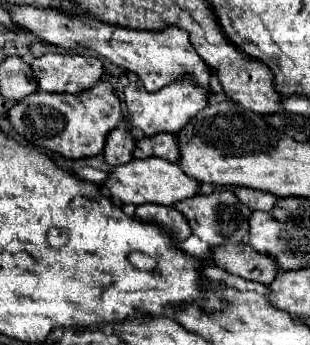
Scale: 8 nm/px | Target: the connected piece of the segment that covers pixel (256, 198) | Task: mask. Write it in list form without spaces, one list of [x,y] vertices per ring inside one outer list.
[[[235,188],[233,192],[251,210],[269,210],[269,208],[273,208],[273,204],[277,200],[275,194],[261,192],[261,190],[251,190],[251,188]]]

